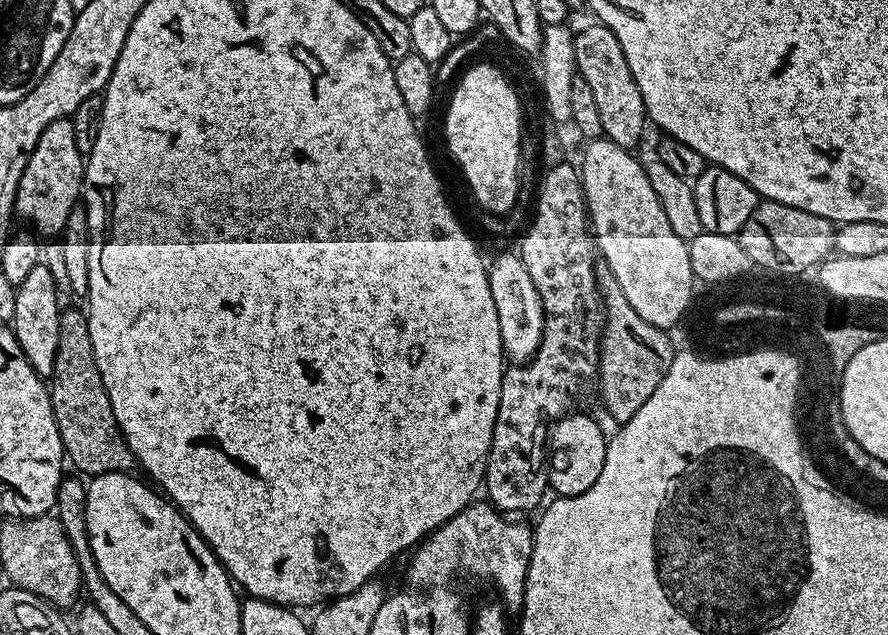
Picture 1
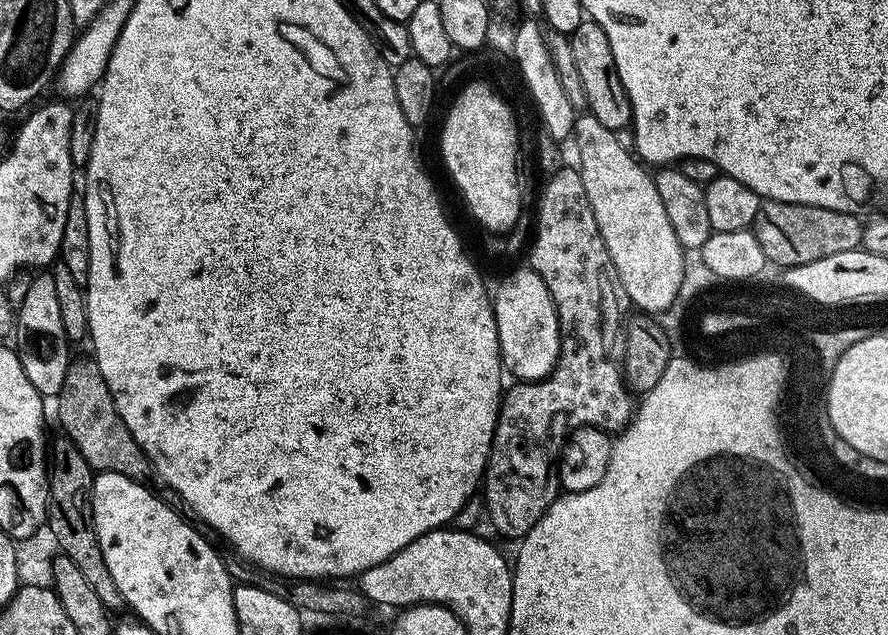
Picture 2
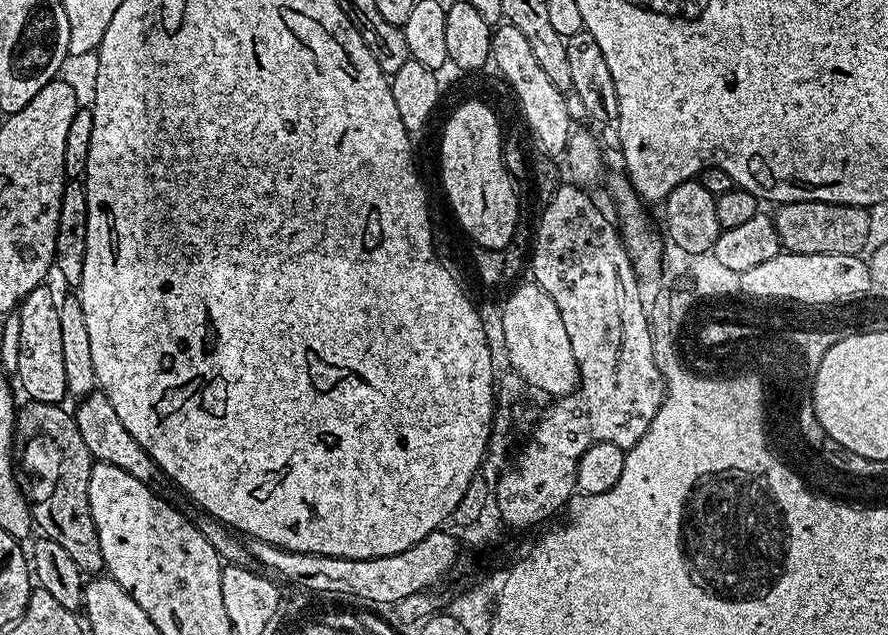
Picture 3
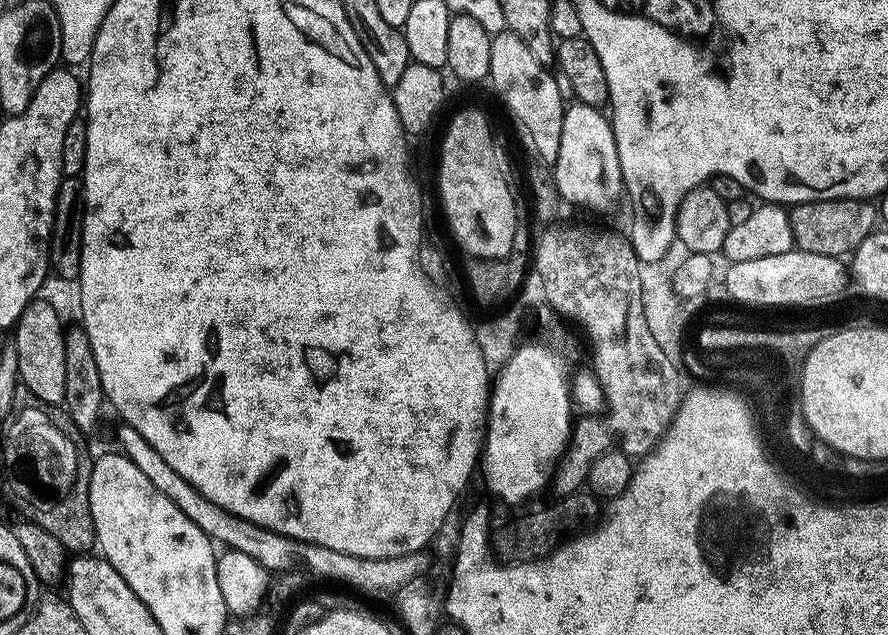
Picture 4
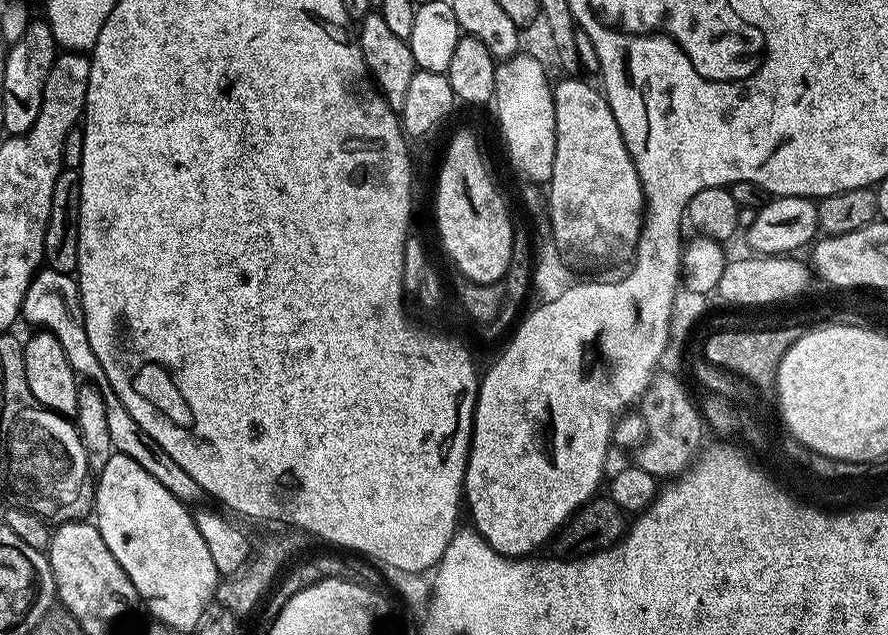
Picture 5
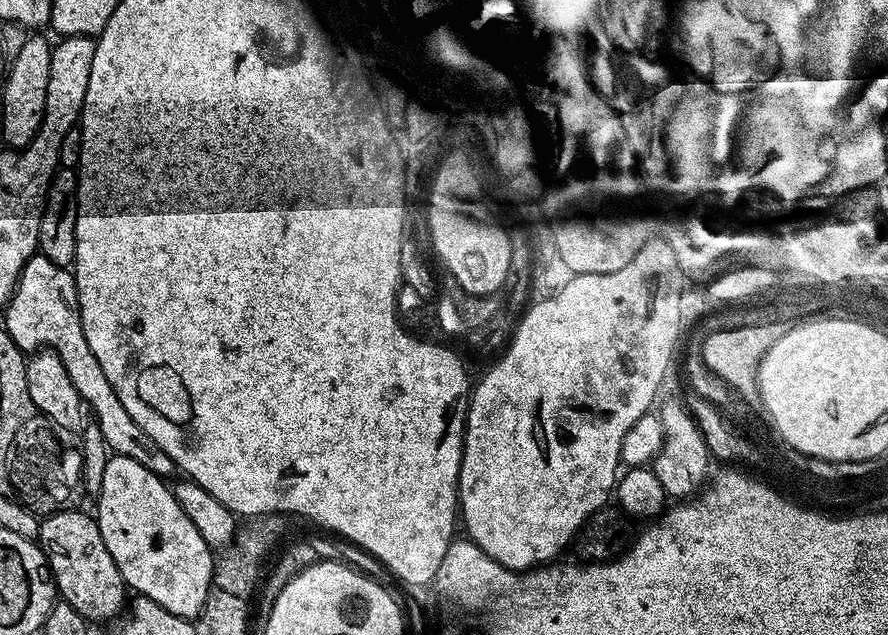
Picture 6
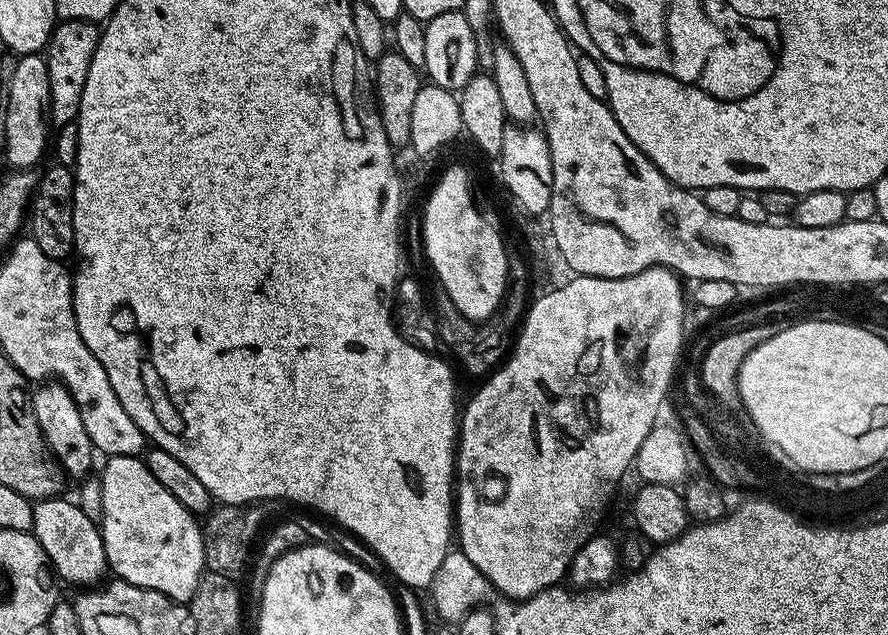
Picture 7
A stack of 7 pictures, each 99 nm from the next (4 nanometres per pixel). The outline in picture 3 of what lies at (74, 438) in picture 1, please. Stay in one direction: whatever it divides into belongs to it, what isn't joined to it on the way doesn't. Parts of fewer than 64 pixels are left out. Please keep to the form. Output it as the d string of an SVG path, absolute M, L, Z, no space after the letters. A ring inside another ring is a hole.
M97 390L83 397L77 404L80 405L74 408L74 415L78 430L90 449L93 461L118 466L118 470L126 470L126 474L138 478L138 482L147 486L155 496L171 497L171 492L174 492L173 485L164 471L152 461L148 451L133 438L130 430L122 426L122 418L118 418L114 406L110 406L110 398L106 398L103 392Z

